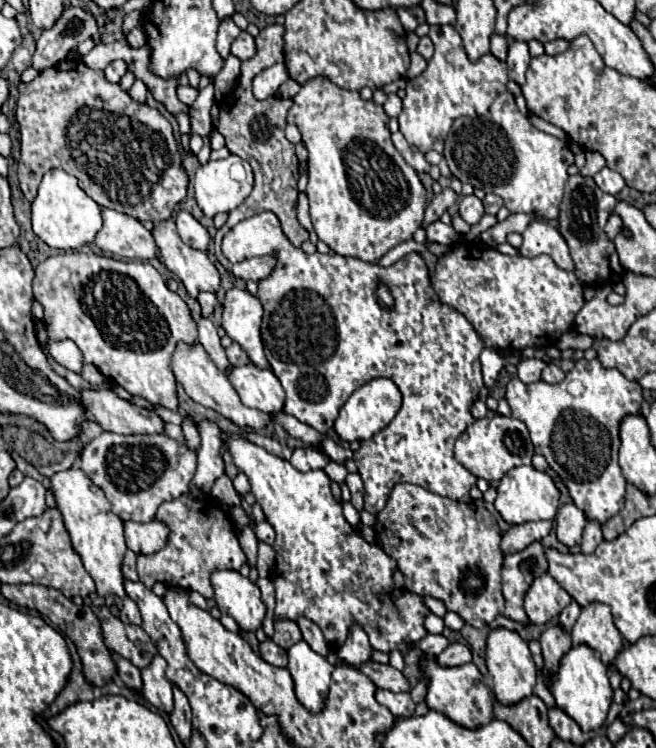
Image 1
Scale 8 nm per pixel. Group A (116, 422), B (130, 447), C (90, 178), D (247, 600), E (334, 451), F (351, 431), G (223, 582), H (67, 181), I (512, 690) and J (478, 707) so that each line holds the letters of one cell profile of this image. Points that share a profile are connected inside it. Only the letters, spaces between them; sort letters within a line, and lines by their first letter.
A
B
C
D G
E
F
H
I
J

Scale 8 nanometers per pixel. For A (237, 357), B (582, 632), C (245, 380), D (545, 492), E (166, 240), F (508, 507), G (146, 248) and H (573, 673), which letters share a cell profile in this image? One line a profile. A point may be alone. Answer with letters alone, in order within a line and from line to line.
A
B
C
D F
E
G
H

